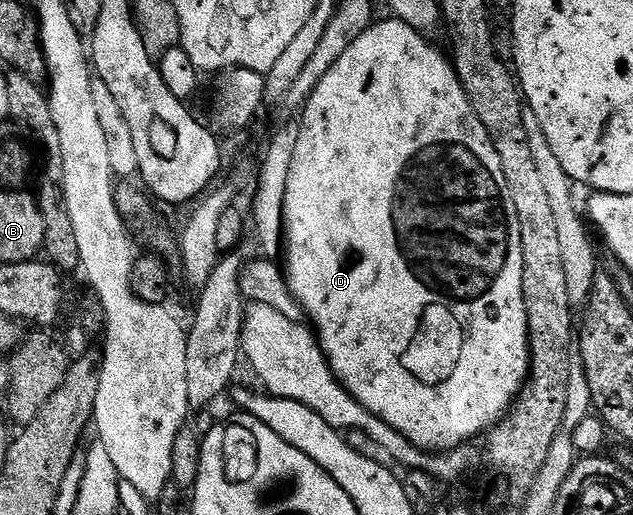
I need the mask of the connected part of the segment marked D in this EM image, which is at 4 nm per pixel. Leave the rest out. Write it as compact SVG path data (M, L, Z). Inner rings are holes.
M388 17L385 23L373 22L367 27L338 57L338 61L318 81L318 89L314 89L312 96L308 98L302 114L298 119L298 141L292 152L292 159L289 162L288 176L286 177L286 201L284 202L284 237L282 240L282 274L285 282L288 283L290 293L300 304L300 310L306 316L307 322L314 328L316 342L319 344L320 352L323 353L328 368L334 373L336 380L347 389L362 405L390 425L390 429L396 429L414 445L418 445L423 451L449 451L451 447L459 447L465 441L475 440L475 435L483 436L492 430L501 419L508 413L509 407L519 396L520 390L524 387L524 382L528 379L530 370L530 360L528 358L528 318L526 317L526 305L524 304L524 294L522 293L522 233L518 229L518 209L514 209L514 201L510 201L510 189L506 185L506 176L502 173L502 161L498 161L498 153L488 142L488 134L478 121L474 109L464 92L464 86L460 84L460 79L456 75L456 68L452 65L452 60L447 54L444 55L432 44L433 40L427 35L420 35L410 25L406 25L402 20L395 17Z

